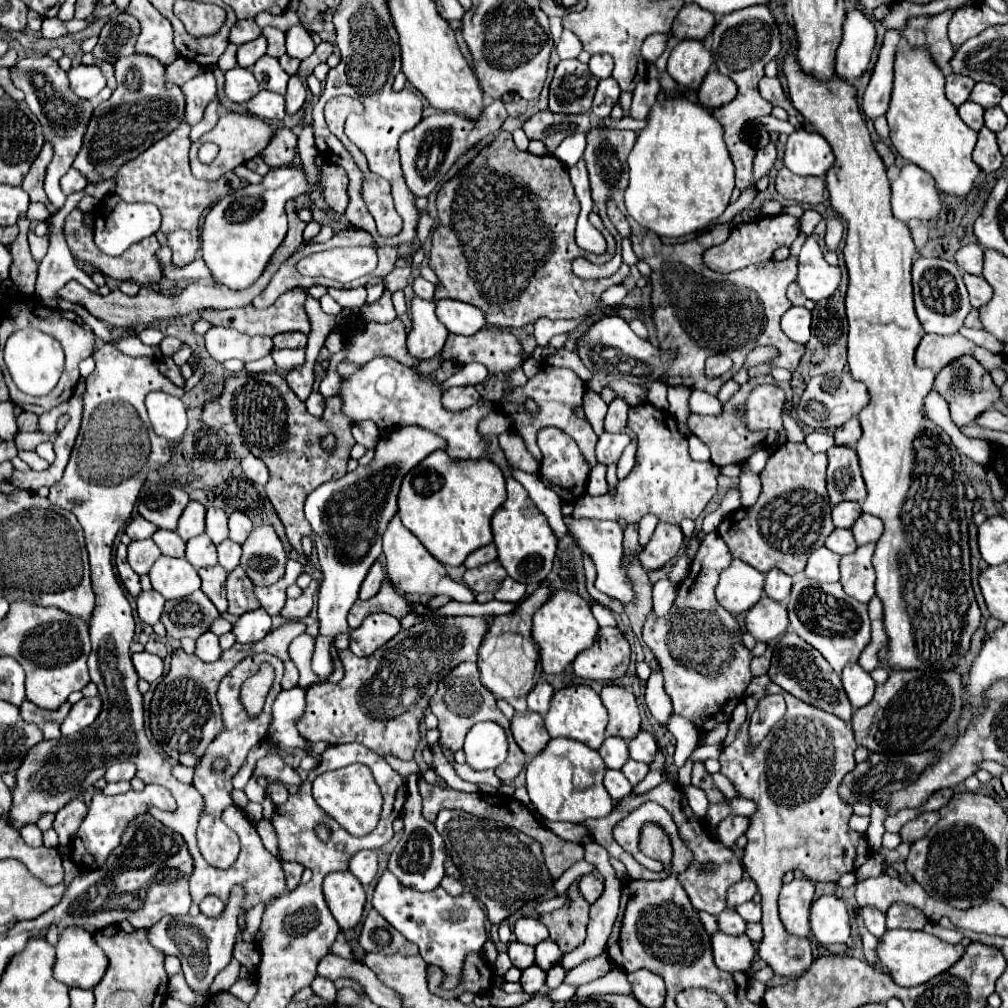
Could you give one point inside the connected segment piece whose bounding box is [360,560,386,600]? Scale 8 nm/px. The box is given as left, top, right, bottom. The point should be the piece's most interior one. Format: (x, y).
(372, 582)

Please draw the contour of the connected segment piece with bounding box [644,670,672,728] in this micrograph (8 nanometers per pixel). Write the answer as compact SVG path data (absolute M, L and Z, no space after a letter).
M660 670L652 672L652 676L646 684L644 696L646 696L646 706L652 712L652 716L666 728L666 724L670 720L670 714L672 714L672 702L668 700L668 694L664 692Z

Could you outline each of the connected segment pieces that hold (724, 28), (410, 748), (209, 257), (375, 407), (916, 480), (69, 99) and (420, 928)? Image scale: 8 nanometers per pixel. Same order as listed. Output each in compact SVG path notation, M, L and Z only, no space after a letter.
M752 6L752 8L742 8L732 14L722 16L722 20L714 26L712 32L712 56L714 62L720 70L720 74L732 78L738 86L736 98L712 112L712 116L722 124L724 128L724 142L730 152L730 158L736 168L736 186L744 190L752 182L752 158L756 154L756 146L744 136L742 130L748 130L754 126L758 116L770 114L772 104L766 102L760 92L758 92L758 82L764 76L764 66L776 58L776 54L782 48L778 28L774 24L774 16L766 6Z
M452 616L452 618L438 618L432 622L422 620L408 630L400 630L396 638L388 640L386 646L382 646L380 650L376 650L376 654L368 658L360 658L350 650L340 652L340 658L346 668L344 680L336 686L326 682L320 686L310 686L306 690L306 710L300 716L300 722L296 722L300 736L304 736L310 742L324 740L332 746L358 742L368 746L372 752L380 756L392 754L410 760L420 742L418 724L424 718L424 710L428 708L428 702L434 696L438 682L458 664L476 662L478 646L484 634L488 632L492 620L494 620L492 616Z
M272 168L260 184L248 184L232 194L220 198L206 214L202 224L202 256L212 270L216 282L244 290L258 280L274 250L282 244L288 230L288 217L284 204L289 200L312 194L302 168Z
M386 356L374 358L354 374L342 378L338 398L342 400L342 412L352 422L372 420L382 436L404 426L420 426L444 438L446 440L444 450L454 460L488 458L488 446L482 434L478 432L478 424L494 410L494 404L490 400L480 400L476 406L470 406L468 410L460 412L444 410L440 382L434 378L434 374L422 374L396 362L394 358Z
M790 48L788 54L784 56L784 74L788 80L788 90L790 90L790 100L794 104L794 108L814 126L816 132L820 132L828 144L832 146L832 152L836 156L832 170L828 170L826 174L826 188L830 192L830 204L832 210L836 212L836 216L840 216L842 220L846 220L848 232L846 232L846 244L844 244L844 260L846 260L846 268L848 268L848 292L846 292L846 316L848 316L848 364L850 364L850 372L856 380L862 380L868 388L870 394L870 402L868 406L864 406L864 410L860 412L860 424L862 424L862 438L856 444L856 452L860 458L860 466L862 466L862 476L868 488L868 496L862 504L862 510L882 518L884 522L884 534L880 536L880 540L876 542L876 552L874 552L874 570L876 570L876 594L884 604L884 626L888 632L888 648L880 654L880 658L884 658L888 664L902 668L902 670L910 670L910 668L920 668L920 670L928 670L928 666L924 666L924 658L920 658L920 650L916 650L916 638L912 638L912 626L916 626L916 622L920 622L920 634L936 634L936 630L940 630L940 622L964 622L964 606L968 606L968 594L972 592L970 586L970 548L968 548L968 522L966 522L966 510L964 510L964 484L960 480L960 454L914 454L914 440L922 434L922 432L932 432L938 434L942 432L924 412L924 398L928 396L928 392L932 390L932 382L934 382L934 372L932 370L920 370L914 362L914 352L916 346L920 344L922 336L924 336L924 328L920 326L916 312L914 312L914 300L912 300L912 282L910 282L910 266L912 266L912 258L914 258L914 242L912 242L912 234L910 228L900 222L898 218L894 218L892 208L890 208L890 182L886 178L886 166L882 162L882 158L876 154L876 148L870 140L870 132L866 128L866 122L860 114L858 108L858 100L856 100L856 88L850 82L844 82L844 78L836 78L836 74L828 80L818 80L818 78L810 78L808 74L804 74L800 70L798 58L796 58L796 48Z
M48 56L18 60L10 68L10 74L12 74L14 86L26 94L26 104L32 110L32 114L36 114L36 118L44 130L44 140L52 142L54 156L52 156L52 162L46 170L44 190L46 190L50 204L60 210L66 201L66 194L60 190L60 178L70 170L70 166L76 160L76 154L80 152L80 146L84 140L84 130L86 130L96 106L92 100L76 98L76 94L72 94L66 72L58 66L56 60L52 60Z
M386 870L374 888L372 906L406 940L414 942L420 948L420 956L428 964L442 968L444 980L441 986L446 990L452 990L458 986L466 954L480 952L484 942L488 940L486 928L484 928L482 906L470 892L462 892L460 896L452 896L440 886L432 892L416 892L412 888L402 886L392 876L392 872Z

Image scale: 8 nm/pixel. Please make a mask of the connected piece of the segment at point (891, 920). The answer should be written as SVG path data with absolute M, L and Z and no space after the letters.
M894 902L886 912L888 928L906 928L906 930L922 930L926 924L926 914L916 906Z

